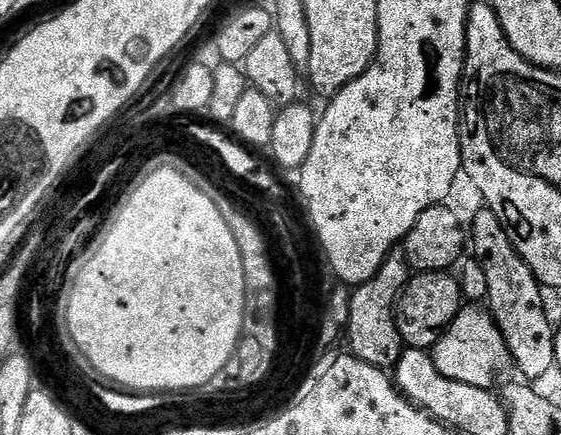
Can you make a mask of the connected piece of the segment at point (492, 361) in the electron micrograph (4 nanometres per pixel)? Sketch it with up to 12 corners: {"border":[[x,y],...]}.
{"border":[[460,308],[433,347],[445,379],[491,389],[513,365],[494,317]]}

